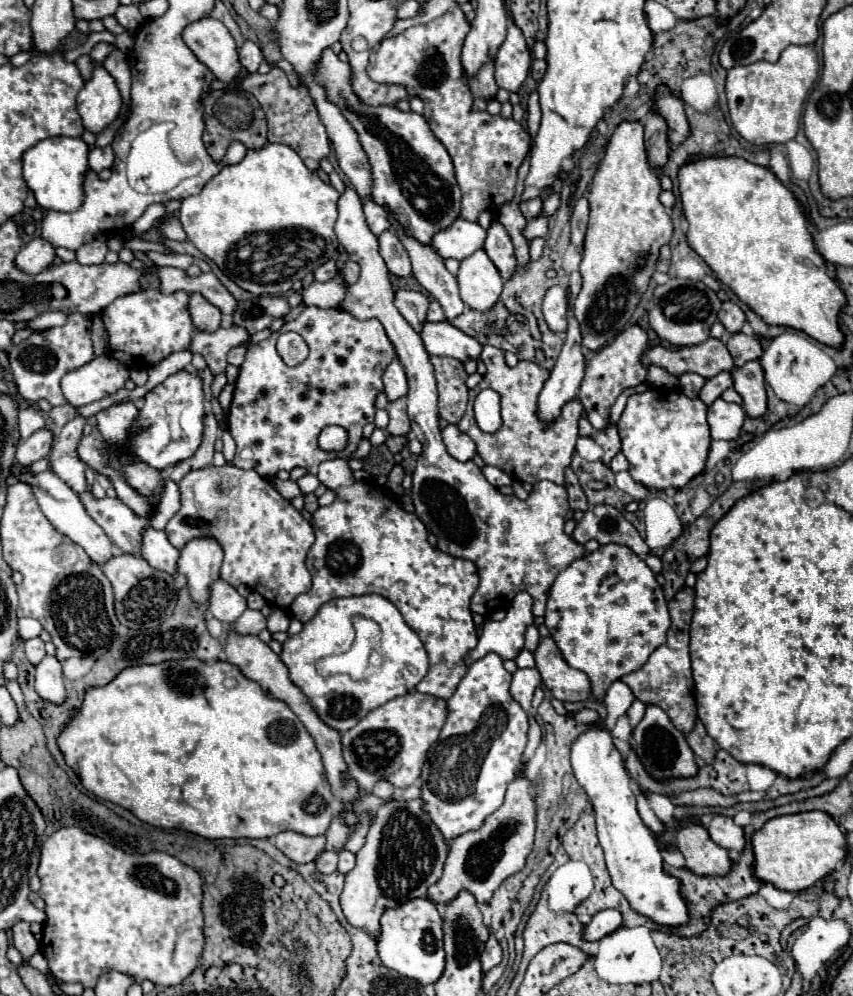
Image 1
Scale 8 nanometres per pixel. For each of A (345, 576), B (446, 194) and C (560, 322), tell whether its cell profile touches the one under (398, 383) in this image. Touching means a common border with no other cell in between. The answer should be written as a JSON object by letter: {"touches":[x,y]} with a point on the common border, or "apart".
{"A":{"touches":[330,459]},"B":"apart","C":"apart"}

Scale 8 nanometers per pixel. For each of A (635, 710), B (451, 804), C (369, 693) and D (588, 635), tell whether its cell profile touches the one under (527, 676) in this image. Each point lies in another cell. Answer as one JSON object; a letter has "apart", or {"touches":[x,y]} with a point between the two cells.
{"A":"apart","B":{"touches":[514,698]},"C":"apart","D":"apart"}

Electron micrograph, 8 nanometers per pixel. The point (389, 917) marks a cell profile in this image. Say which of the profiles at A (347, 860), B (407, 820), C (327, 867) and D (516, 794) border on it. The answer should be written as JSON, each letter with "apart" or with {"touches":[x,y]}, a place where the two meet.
{"A":"apart","B":{"touches":[394,905]},"C":"apart","D":{"touches":[430,899]}}

